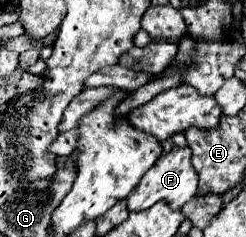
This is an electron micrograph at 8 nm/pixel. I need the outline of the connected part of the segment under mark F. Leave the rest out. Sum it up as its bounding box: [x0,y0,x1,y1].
[127,147,199,211]

